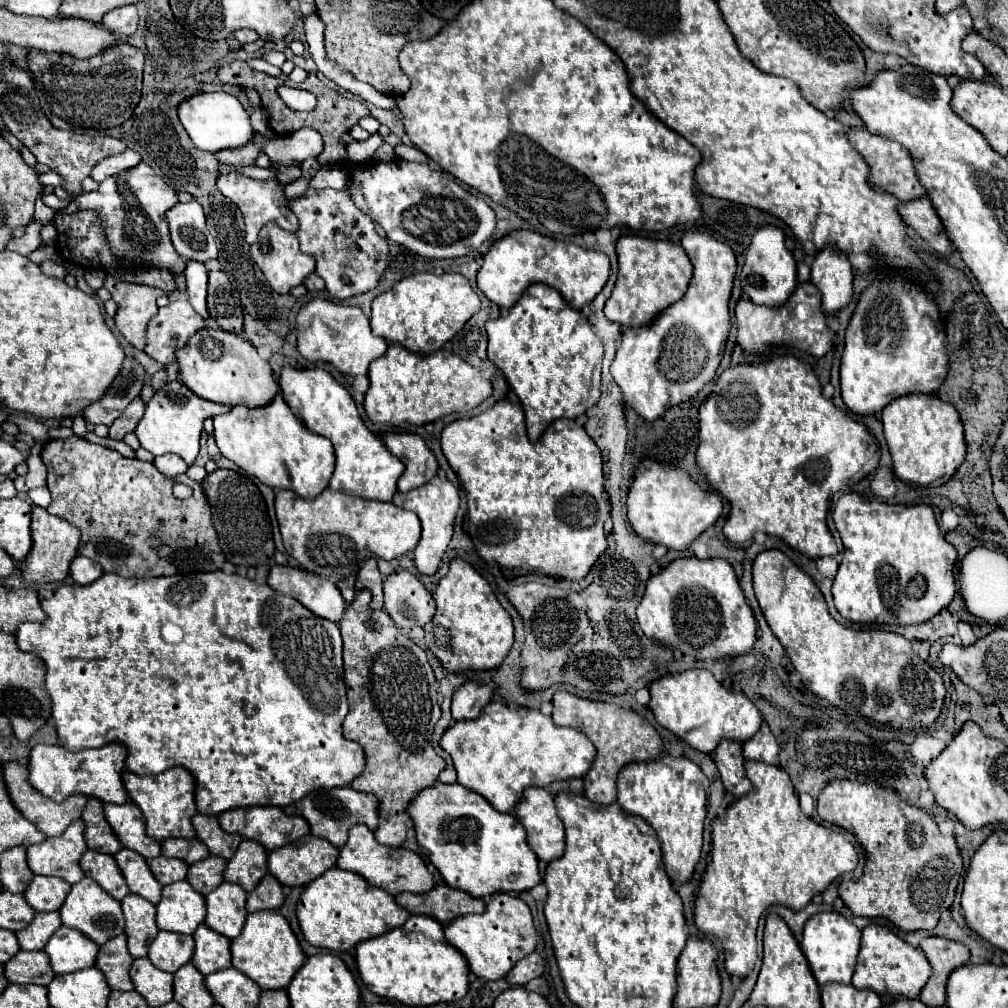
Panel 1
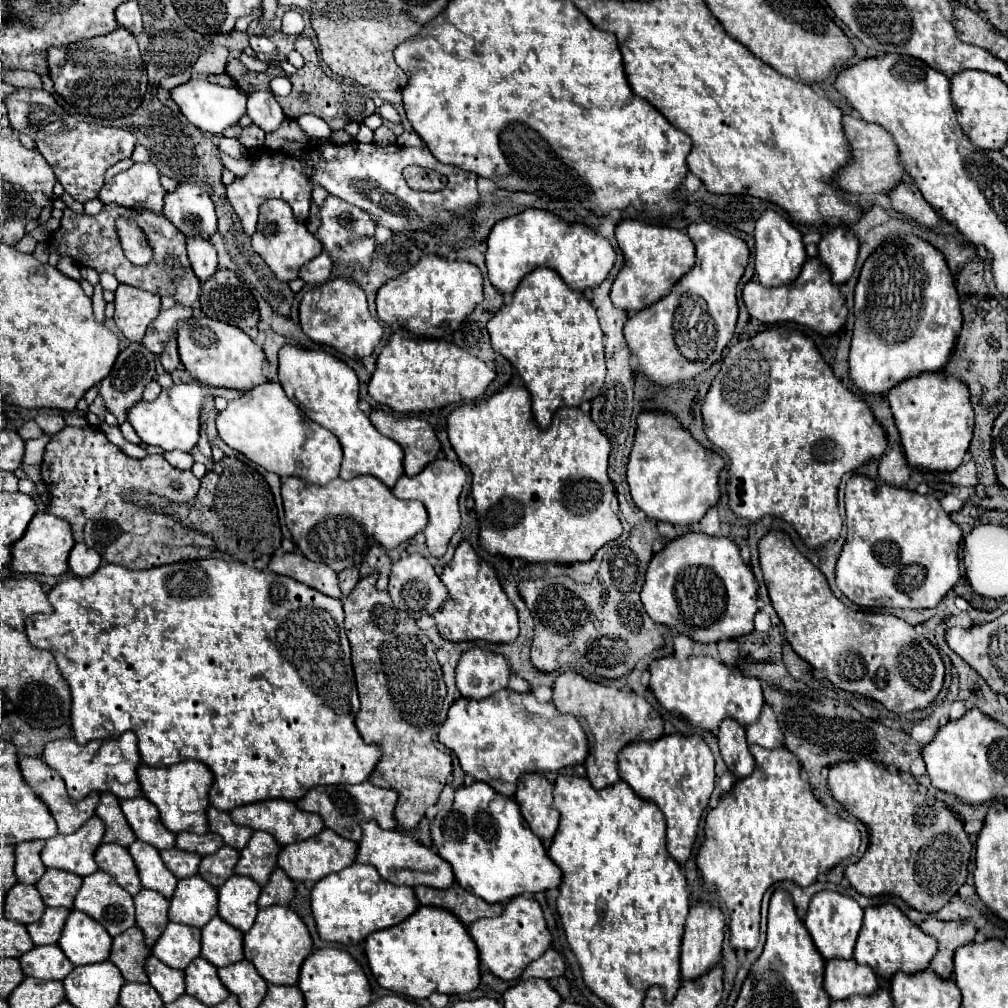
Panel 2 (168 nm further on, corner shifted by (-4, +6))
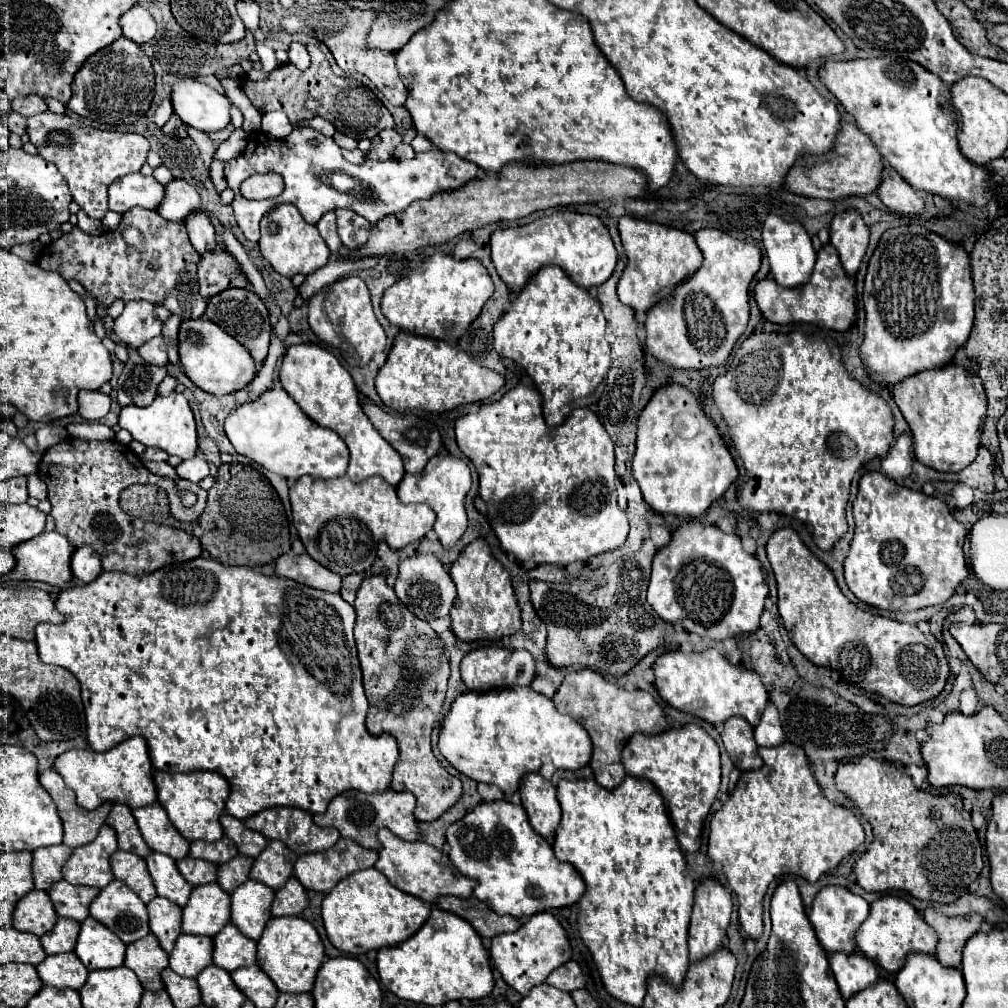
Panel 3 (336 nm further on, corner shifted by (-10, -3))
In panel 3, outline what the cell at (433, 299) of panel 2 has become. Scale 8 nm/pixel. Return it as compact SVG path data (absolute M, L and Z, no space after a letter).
M436 251L420 269L384 291L382 313L402 331L456 345L470 323L480 315L492 291L494 283L478 259L454 261L452 255Z

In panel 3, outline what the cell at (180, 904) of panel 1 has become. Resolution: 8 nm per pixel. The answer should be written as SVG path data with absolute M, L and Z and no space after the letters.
M218 883L194 887L182 909L182 931L214 937L230 921L230 895Z

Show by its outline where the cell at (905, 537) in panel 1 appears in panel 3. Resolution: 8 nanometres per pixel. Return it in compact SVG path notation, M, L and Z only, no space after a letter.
M866 473L860 479L858 495L854 499L854 521L856 531L850 543L850 553L844 561L846 585L848 589L866 605L886 611L916 611L924 607L934 607L946 603L956 587L968 577L968 567L964 559L964 541L968 531L962 523L958 523L948 511L946 503L928 497L920 491L906 489L882 473Z

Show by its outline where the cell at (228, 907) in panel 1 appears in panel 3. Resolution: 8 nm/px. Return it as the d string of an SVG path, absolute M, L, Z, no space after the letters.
M246 881L232 891L232 923L250 939L260 939L270 915L274 891L258 881Z

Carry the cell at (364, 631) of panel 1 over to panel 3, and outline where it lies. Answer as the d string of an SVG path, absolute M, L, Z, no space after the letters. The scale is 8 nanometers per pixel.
M372 575L362 581L354 609L354 639L370 703L366 729L372 735L390 733L396 737L400 759L396 763L390 789L398 793L410 791L416 797L414 817L418 821L436 821L462 795L460 779L452 777L440 765L430 747L434 723L442 719L442 705L450 675L444 643L426 621L414 617L406 605L400 603L394 589L386 585L382 575Z

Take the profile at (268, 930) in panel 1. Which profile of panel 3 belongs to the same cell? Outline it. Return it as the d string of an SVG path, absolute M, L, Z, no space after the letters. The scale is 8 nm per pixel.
M272 917L258 939L258 967L274 981L278 991L284 993L310 993L314 987L316 971L324 959L324 945L316 929L302 917Z

